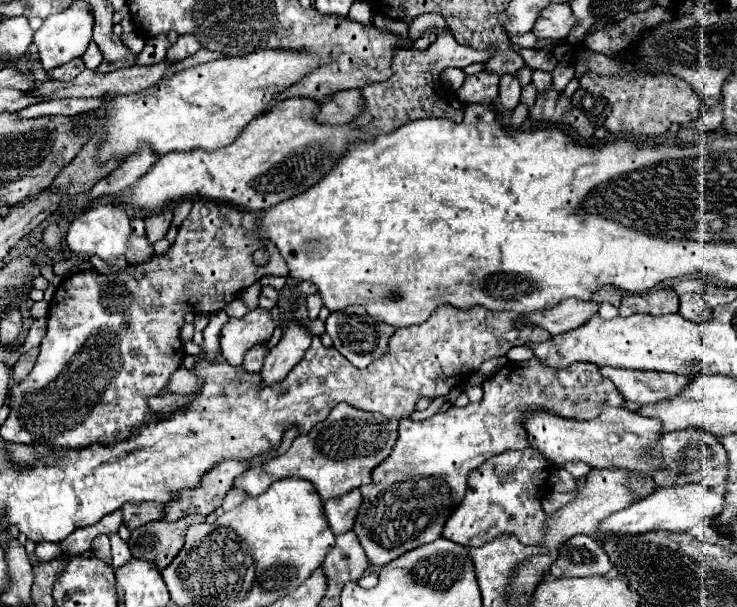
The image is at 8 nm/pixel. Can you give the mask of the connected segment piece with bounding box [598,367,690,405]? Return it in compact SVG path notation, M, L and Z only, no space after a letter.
M598 367L598 369L604 377L608 377L618 387L618 391L624 395L626 401L634 401L638 405L670 399L690 383L690 377L674 375L674 373L630 371L630 369L614 369L614 367Z

